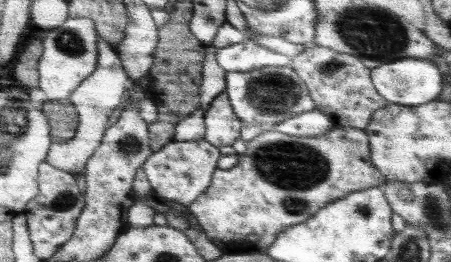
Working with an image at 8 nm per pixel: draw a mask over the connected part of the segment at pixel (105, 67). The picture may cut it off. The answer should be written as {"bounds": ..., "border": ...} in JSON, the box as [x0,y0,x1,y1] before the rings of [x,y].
{"bounds":[46,38,130,175],"border":[[[101,38],[101,64],[96,66],[97,72],[89,75],[85,84],[80,84],[69,98],[79,114],[80,124],[75,138],[65,142],[51,144],[46,161],[72,175],[84,175],[85,167],[94,150],[99,146],[104,132],[108,129],[109,116],[123,102],[123,94],[130,84],[130,78],[121,64],[118,52],[107,41]]]}

